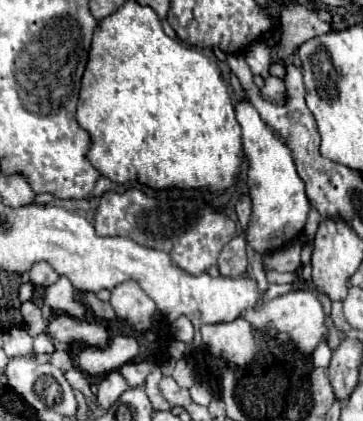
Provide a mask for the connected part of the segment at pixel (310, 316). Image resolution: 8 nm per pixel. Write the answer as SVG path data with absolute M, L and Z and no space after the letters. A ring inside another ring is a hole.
M293 290L289 294L283 294L279 298L267 300L259 310L247 310L243 316L255 330L275 330L275 332L287 332L295 344L299 344L299 350L305 354L311 354L313 348L319 344L319 340L327 334L327 328L323 324L323 308L321 302L313 296L311 290Z

